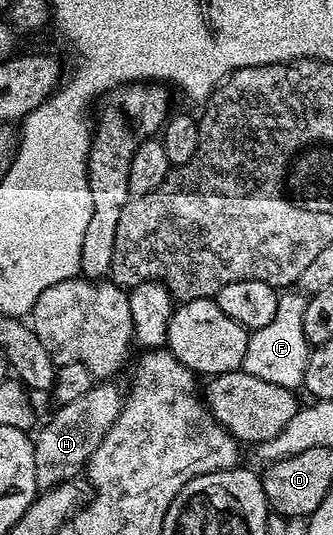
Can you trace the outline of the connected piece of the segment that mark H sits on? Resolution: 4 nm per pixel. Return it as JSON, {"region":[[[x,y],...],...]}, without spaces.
{"region":[[[98,381],[92,389],[88,389],[88,393],[76,397],[76,401],[68,401],[53,408],[54,416],[42,428],[39,426],[38,435],[33,436],[39,492],[51,491],[59,483],[77,480],[85,472],[86,462],[100,441],[104,441],[108,429],[122,412],[123,402],[123,388],[121,391],[114,381]]]}

